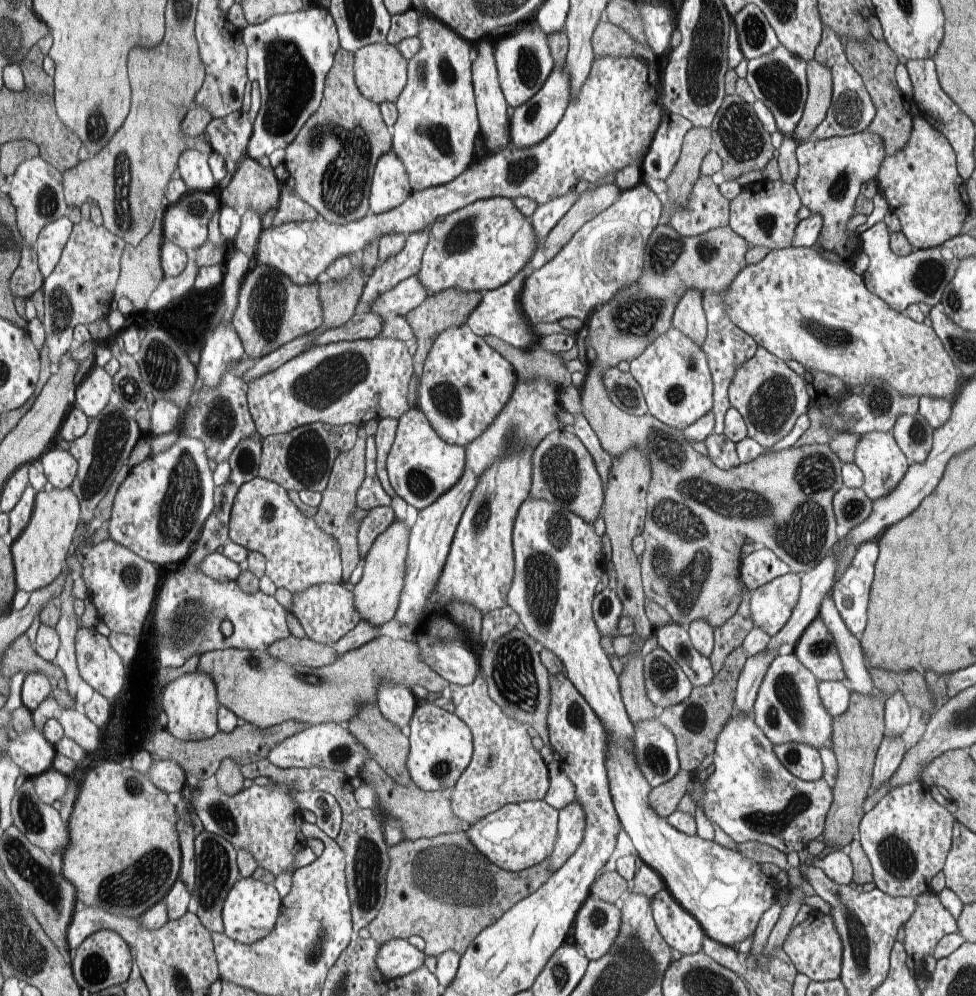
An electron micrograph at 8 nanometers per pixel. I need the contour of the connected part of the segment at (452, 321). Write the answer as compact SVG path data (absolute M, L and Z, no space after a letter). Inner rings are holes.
M450 289L444 290L444 292L439 294L434 294L434 296L429 296L420 306L408 312L406 320L408 320L410 328L412 328L412 332L414 332L414 336L416 337L416 344L418 344L416 354L413 356L416 381L420 379L420 375L425 366L426 357L429 356L430 349L433 348L433 342L437 340L437 337L449 328L462 326L462 324L466 322L466 318L481 304L482 300L483 297L480 292Z

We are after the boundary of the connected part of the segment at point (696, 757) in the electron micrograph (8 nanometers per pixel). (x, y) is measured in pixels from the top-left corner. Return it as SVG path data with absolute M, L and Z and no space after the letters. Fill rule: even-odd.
M738 646L728 654L724 666L708 686L693 687L691 695L680 704L659 711L660 722L676 735L677 753L681 768L685 772L693 773L702 758L714 754L714 742L720 736L721 730L728 724L729 718L733 716L737 698L737 682L744 672L745 662L749 660L749 654L744 646Z

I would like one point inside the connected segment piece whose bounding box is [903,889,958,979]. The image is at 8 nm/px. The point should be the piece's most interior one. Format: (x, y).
(931, 921)

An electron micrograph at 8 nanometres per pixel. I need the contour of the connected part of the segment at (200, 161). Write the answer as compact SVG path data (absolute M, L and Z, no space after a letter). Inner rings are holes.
M198 150L182 153L177 168L189 191L212 192L218 187L208 164L208 156Z

